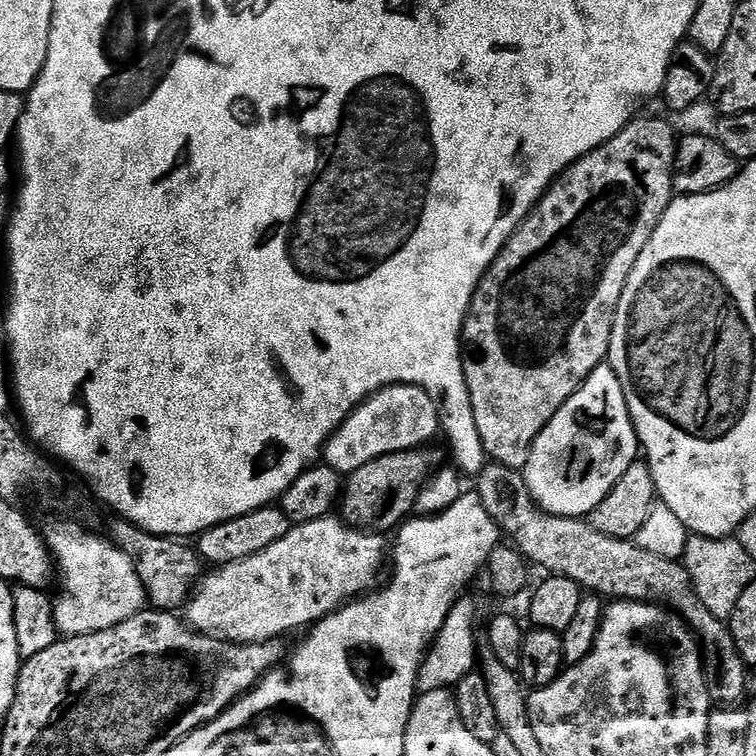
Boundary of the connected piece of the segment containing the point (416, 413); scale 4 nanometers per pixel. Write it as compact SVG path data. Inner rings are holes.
M391 384L381 392L369 396L364 403L358 405L342 422L342 426L324 446L322 453L323 463L329 464L335 472L347 474L358 470L358 466L366 466L366 462L374 462L374 458L382 458L386 454L398 454L411 448L422 448L433 443L432 440L441 431L440 412L436 409L435 402L420 388L413 384Z

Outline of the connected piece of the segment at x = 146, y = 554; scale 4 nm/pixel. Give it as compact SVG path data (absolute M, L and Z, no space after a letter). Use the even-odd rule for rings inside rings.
M116 518L113 521L110 539L117 548L120 548L132 560L132 565L135 566L138 578L144 587L144 595L147 603L156 610L176 610L179 604L181 607L187 601L192 589L196 587L202 576L202 571L200 572L202 561L197 549L195 547L187 548L184 545L187 543L177 542L172 538L154 536L150 532L144 532L142 529L137 528L136 525L129 524L123 518Z

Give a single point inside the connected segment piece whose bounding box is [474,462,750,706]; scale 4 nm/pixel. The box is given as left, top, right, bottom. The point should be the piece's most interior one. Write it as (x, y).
(603, 565)

